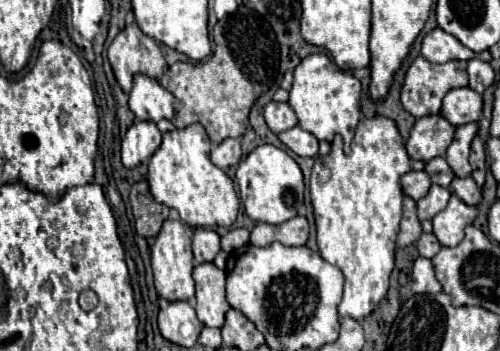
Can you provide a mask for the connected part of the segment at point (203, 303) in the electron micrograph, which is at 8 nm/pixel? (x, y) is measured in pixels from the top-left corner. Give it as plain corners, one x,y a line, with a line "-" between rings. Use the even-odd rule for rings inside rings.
201,263
193,271
197,287
195,311
205,327
223,327
225,313
231,305
225,299
225,271
217,269
213,263

